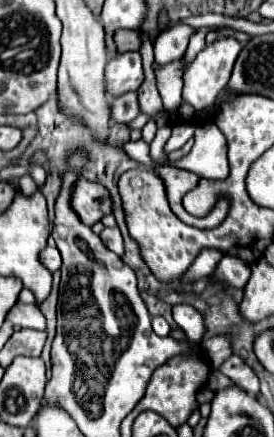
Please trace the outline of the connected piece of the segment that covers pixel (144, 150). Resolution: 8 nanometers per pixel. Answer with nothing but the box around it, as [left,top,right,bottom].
[123,140,153,168]

